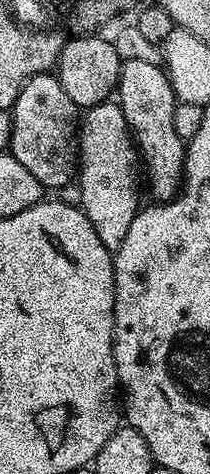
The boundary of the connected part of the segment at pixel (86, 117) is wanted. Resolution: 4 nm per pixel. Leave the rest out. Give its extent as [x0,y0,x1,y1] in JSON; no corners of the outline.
[78,99,141,255]

